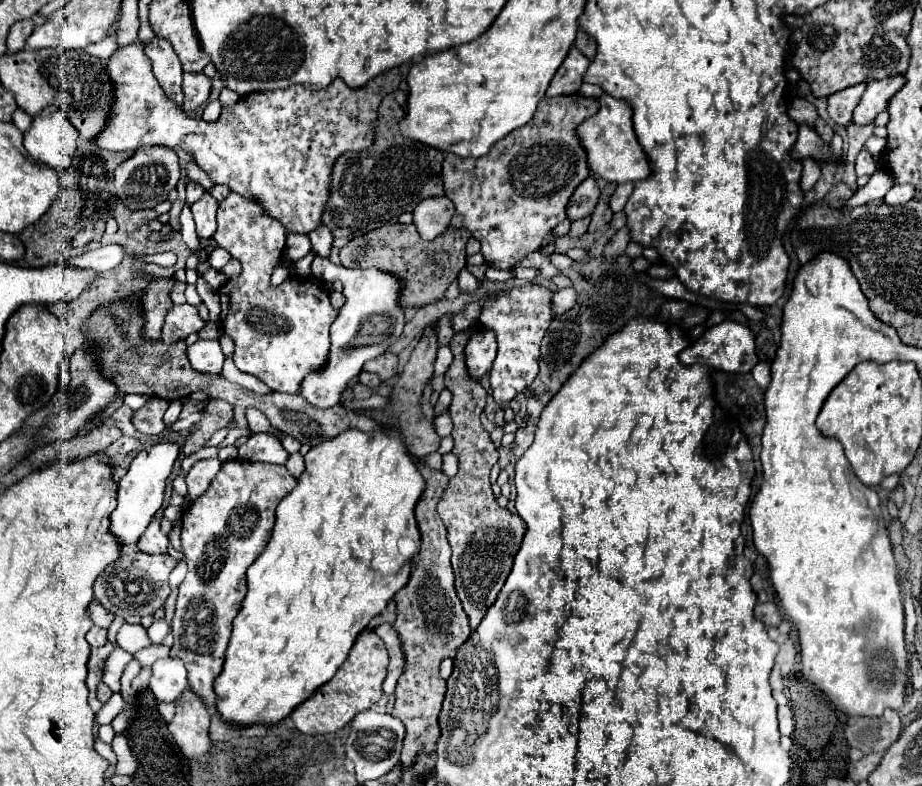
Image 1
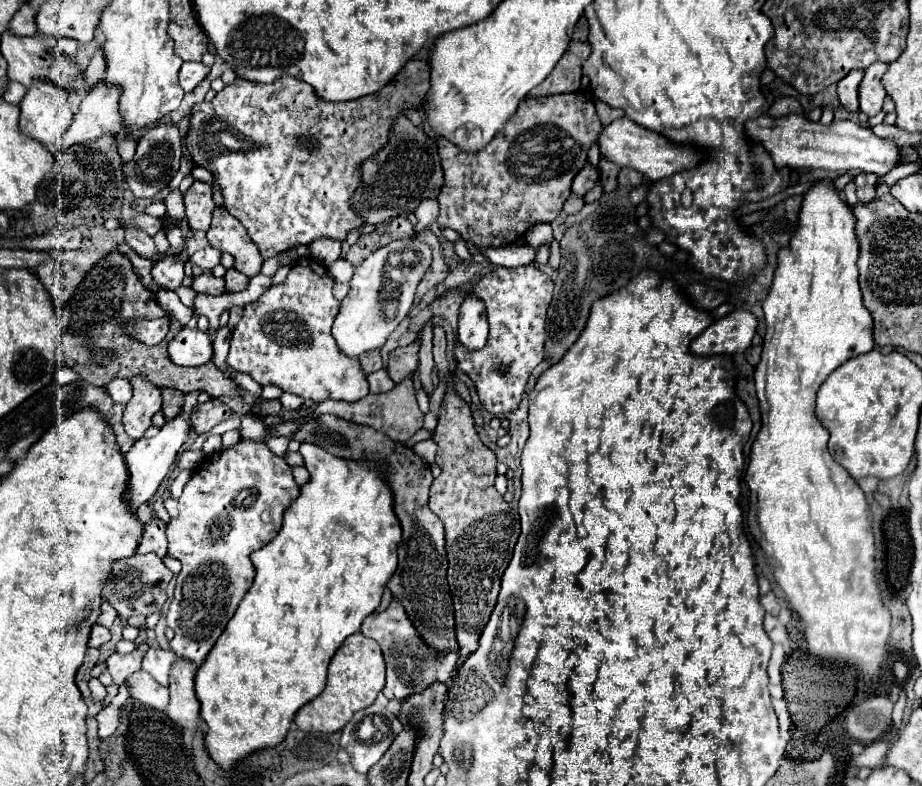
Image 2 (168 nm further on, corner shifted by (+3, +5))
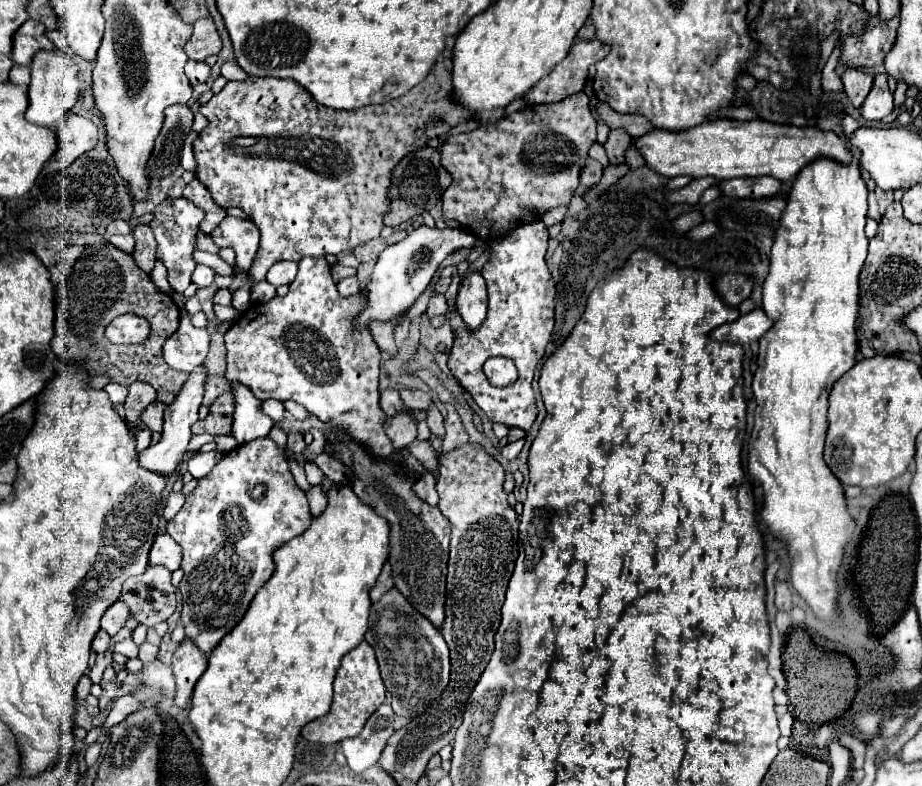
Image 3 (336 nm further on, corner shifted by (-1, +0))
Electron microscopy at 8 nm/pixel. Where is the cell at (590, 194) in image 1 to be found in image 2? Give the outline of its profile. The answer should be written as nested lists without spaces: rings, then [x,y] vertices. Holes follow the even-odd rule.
[[[586,163],[586,165],[578,171],[578,175],[574,177],[572,191],[574,191],[576,195],[586,195],[586,191],[594,187],[596,179],[598,179],[598,171],[596,171],[596,167],[592,167],[590,163]]]

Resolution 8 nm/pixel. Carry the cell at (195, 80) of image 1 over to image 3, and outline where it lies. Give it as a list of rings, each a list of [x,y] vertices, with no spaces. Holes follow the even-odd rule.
[[[188,60],[186,62],[186,76],[190,80],[192,86],[202,84],[208,80],[210,76],[210,66],[206,62],[196,62],[196,60]]]

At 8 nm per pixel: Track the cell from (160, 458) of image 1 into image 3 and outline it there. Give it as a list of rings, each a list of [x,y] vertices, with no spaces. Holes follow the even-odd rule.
[[[204,366],[192,370],[188,382],[184,384],[184,388],[176,396],[176,400],[166,408],[166,414],[164,414],[164,430],[162,430],[160,442],[148,446],[146,450],[142,450],[138,454],[140,466],[144,466],[148,472],[160,474],[162,478],[170,478],[174,474],[174,470],[178,468],[178,464],[182,462],[184,452],[186,452],[186,446],[188,446],[190,436],[192,436],[190,428],[198,420],[198,408],[200,408],[202,396],[204,396],[204,382],[206,382],[206,370],[204,370]]]

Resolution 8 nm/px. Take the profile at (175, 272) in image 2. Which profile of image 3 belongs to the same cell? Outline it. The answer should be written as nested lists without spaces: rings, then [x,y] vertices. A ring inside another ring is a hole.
[[[168,198],[154,210],[154,220],[150,222],[150,228],[158,242],[156,256],[160,260],[164,260],[164,266],[168,268],[168,282],[170,282],[172,290],[176,290],[180,294],[188,288],[192,272],[196,268],[196,262],[192,260],[192,250],[196,248],[194,236],[198,232],[198,224],[202,218],[204,218],[204,210],[196,208],[190,200],[186,200],[186,198],[170,200]]]

